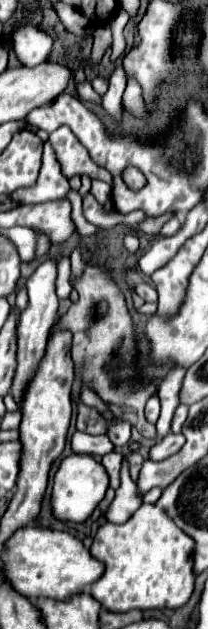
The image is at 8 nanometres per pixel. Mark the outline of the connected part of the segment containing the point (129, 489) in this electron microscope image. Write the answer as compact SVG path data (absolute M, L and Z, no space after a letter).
M122 461L122 471L120 471L120 487L116 489L116 495L106 511L106 519L114 523L124 523L128 521L134 511L142 505L142 495L138 491L138 485L130 479L128 473L128 461Z

